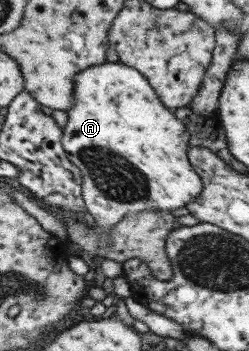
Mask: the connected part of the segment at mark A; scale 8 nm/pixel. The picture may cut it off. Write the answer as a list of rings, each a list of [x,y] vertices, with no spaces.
[[[105,62],[100,65],[93,65],[80,73],[77,73],[74,78],[74,106],[68,110],[68,119],[65,128],[62,129],[62,147],[70,158],[70,161],[80,170],[82,174],[82,197],[86,209],[96,224],[100,226],[103,234],[112,230],[112,225],[122,221],[122,218],[131,212],[141,212],[143,210],[164,210],[170,211],[176,208],[183,208],[187,202],[191,202],[193,198],[199,196],[199,192],[203,190],[201,186],[201,178],[197,172],[193,172],[189,160],[187,160],[187,146],[189,146],[189,132],[183,126],[183,122],[177,120],[173,116],[173,110],[163,106],[159,102],[160,98],[154,91],[154,88],[149,84],[149,81],[135,68],[126,64],[117,62]]]

